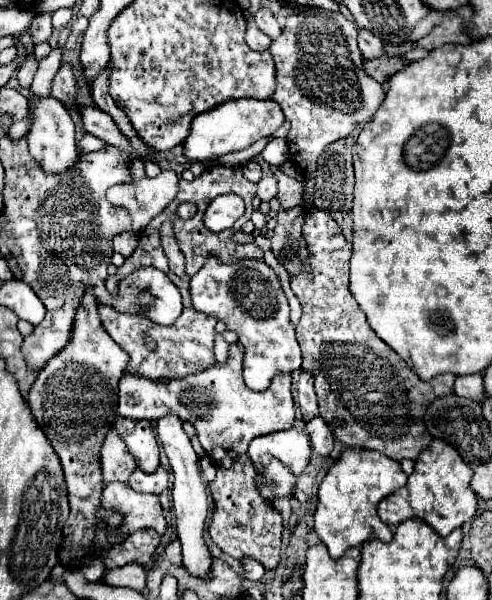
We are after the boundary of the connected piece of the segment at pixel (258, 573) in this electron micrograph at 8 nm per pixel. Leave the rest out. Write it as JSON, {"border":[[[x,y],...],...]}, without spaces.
{"border":[[[243,560],[243,566],[245,566],[245,578],[263,582],[263,578],[265,578],[265,568],[263,568],[259,562],[255,562],[255,560]]]}

